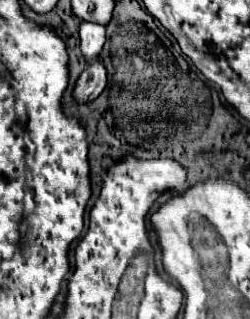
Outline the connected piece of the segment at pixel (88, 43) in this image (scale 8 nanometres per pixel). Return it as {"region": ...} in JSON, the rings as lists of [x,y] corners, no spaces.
{"region":[[[83,21],[79,27],[79,37],[81,37],[81,51],[87,59],[95,59],[105,43],[105,27],[97,23]]]}

